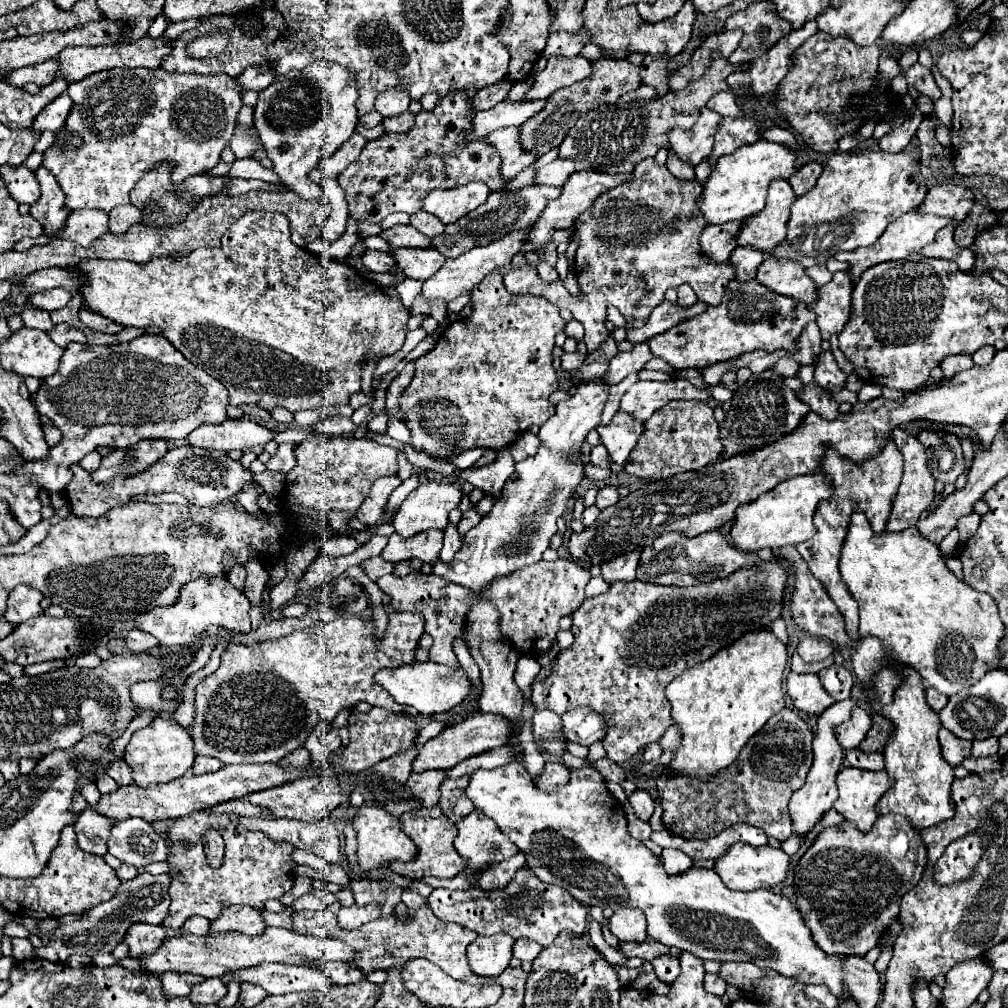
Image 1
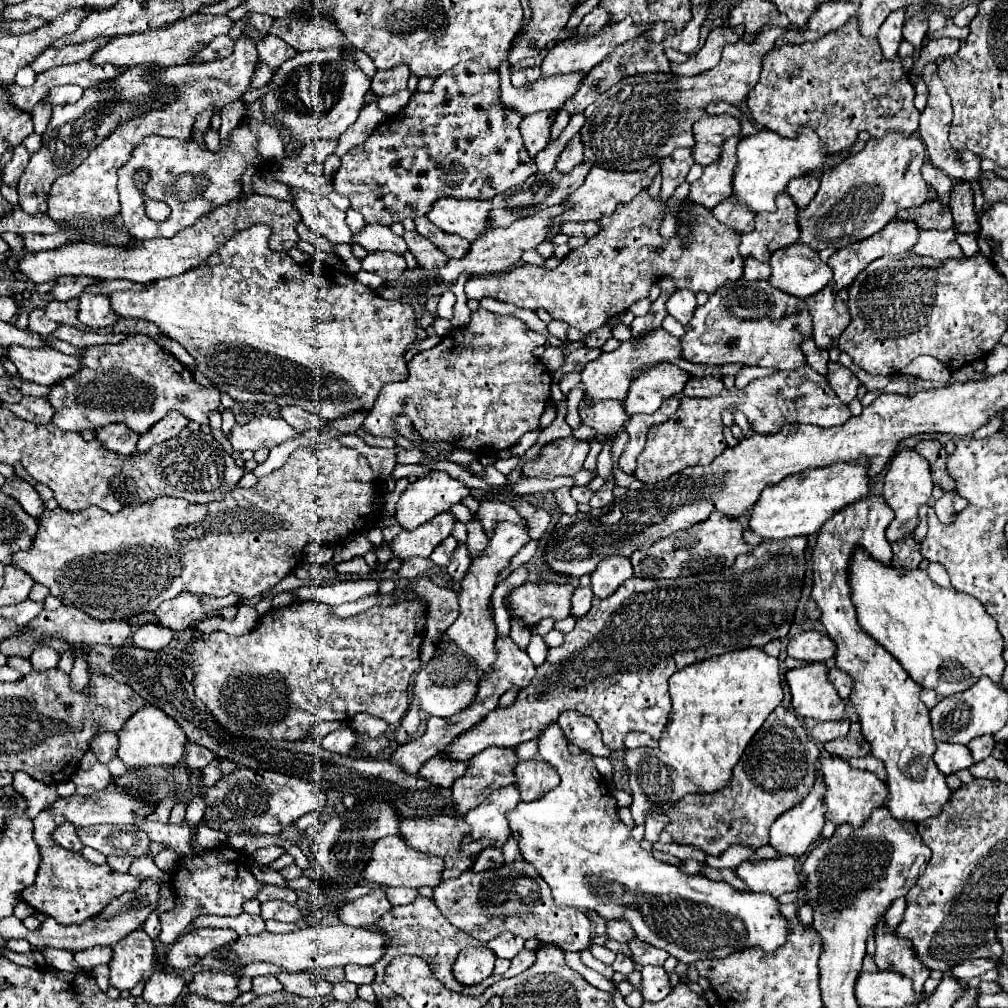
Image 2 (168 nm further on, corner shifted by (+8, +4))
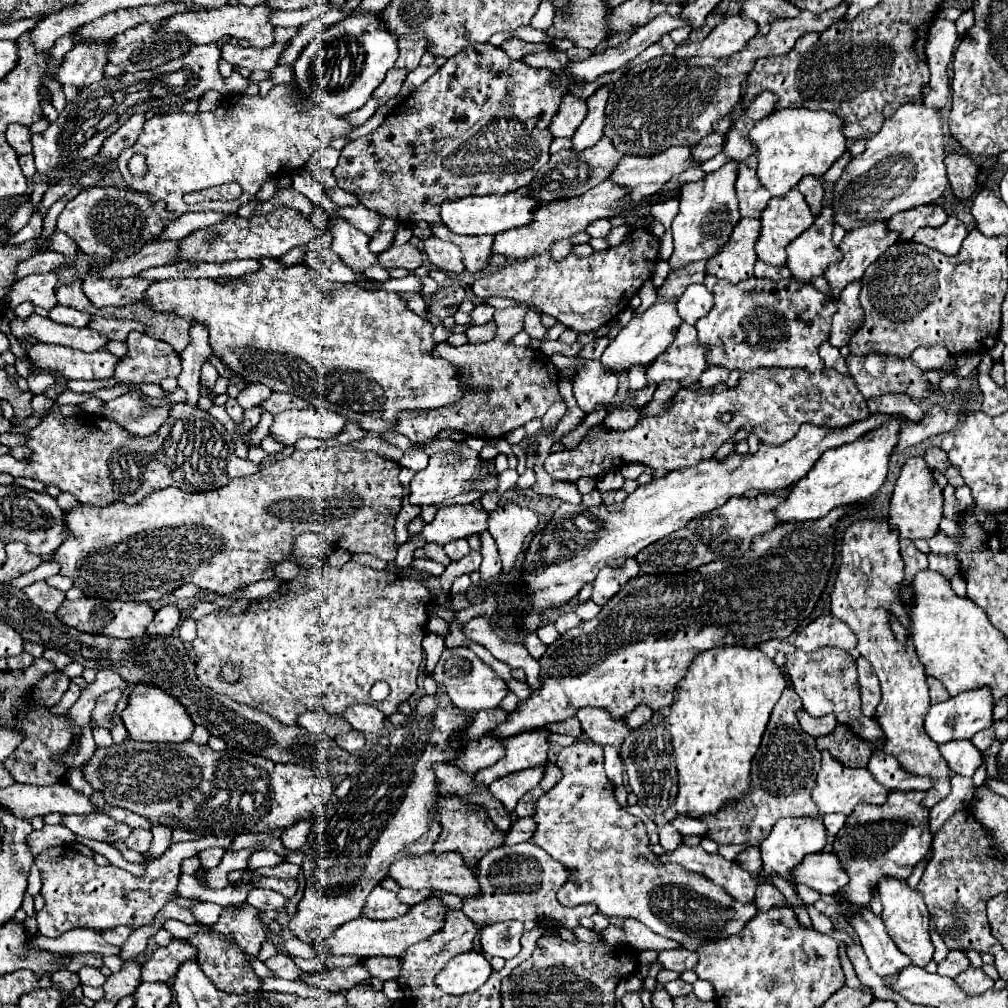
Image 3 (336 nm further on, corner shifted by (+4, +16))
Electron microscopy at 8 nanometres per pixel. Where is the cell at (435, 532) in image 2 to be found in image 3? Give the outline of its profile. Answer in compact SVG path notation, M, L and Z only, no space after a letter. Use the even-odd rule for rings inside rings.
M452 504L438 508L432 522L424 524L420 530L420 536L426 538L426 542L446 544L456 538L468 538L472 534L480 534L488 528L488 514L484 510L476 510L474 506L466 504Z

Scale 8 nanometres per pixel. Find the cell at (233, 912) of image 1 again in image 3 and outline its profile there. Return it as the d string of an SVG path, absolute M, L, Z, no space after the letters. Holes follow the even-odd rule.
M172 938L168 946L160 946L142 966L144 982L168 982L176 976L180 964L196 958L196 946L190 940Z

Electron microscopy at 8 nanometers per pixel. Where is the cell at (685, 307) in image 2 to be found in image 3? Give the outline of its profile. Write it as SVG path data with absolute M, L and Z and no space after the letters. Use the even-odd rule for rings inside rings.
M690 284L686 288L686 292L678 298L676 308L678 308L678 314L684 322L696 324L698 318L708 314L712 304L714 304L712 292L708 292L704 284Z

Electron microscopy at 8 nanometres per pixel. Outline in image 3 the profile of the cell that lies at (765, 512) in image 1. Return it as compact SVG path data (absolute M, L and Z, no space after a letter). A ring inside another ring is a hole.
M894 418L888 424L876 430L870 430L868 434L864 434L864 438L856 442L842 444L840 448L832 448L824 452L820 460L812 466L812 470L788 490L788 496L784 498L784 502L776 506L774 516L780 522L818 520L838 506L848 506L848 504L858 504L868 500L872 494L880 490L880 486L886 480L888 460L896 444L898 430L900 430L900 420Z

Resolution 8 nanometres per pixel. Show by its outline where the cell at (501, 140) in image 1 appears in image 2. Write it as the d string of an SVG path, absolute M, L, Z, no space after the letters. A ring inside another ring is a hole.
M536 112L522 120L520 132L526 142L528 154L534 158L550 144L550 128L556 122L556 112Z

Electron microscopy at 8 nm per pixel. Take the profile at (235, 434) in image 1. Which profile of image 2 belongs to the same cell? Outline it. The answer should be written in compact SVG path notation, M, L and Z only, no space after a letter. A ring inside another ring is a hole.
M258 416L254 422L246 426L234 426L230 434L230 444L236 452L244 450L260 450L260 448L274 448L286 440L292 440L300 436L294 426L286 424L282 418L270 418L270 416Z

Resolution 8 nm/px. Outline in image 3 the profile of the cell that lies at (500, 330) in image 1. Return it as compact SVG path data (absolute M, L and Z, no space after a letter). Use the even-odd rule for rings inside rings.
M508 306L494 312L496 338L482 344L452 346L448 342L436 344L434 356L446 358L460 370L460 382L466 384L464 396L450 406L436 408L432 412L404 412L396 420L396 432L408 436L412 442L424 442L434 438L440 430L452 428L476 438L502 438L508 432L524 426L532 418L542 418L548 406L560 398L558 394L558 372L550 358L530 346L514 346L510 340L524 326L526 308Z

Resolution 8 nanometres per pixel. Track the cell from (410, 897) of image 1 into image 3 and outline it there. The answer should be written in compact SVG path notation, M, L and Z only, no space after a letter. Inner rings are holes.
M400 888L400 890L398 890L398 898L400 898L404 904L414 906L414 904L418 904L418 902L428 900L428 898L430 898L430 892L412 892L410 888Z

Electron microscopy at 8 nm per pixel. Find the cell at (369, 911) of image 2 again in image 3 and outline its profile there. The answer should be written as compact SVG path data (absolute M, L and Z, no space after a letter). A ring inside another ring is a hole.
M380 886L380 888L374 888L372 894L368 896L362 916L372 918L372 920L390 920L406 912L408 912L408 904L402 904L396 892Z

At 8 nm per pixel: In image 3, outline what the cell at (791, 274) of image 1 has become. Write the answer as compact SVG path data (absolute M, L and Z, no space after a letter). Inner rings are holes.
M826 206L814 220L812 228L788 244L786 266L794 280L808 284L816 276L824 276L826 268L838 262L842 252L832 244L832 210Z

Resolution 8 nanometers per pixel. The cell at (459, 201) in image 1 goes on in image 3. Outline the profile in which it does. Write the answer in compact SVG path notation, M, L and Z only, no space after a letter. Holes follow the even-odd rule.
M520 192L500 194L500 196L466 196L460 200L444 200L444 206L440 206L442 222L456 234L498 234L510 228L524 226L532 220L532 210L540 206L540 202L532 196L524 196Z

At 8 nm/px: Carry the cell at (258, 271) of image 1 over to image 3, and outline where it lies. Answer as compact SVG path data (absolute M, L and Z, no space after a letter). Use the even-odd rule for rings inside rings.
M260 258L260 268L256 272L238 276L238 278L226 278L224 282L218 280L210 280L210 278L200 278L200 280L158 280L152 282L150 288L146 290L144 296L144 304L148 304L154 312L170 312L176 314L188 322L198 322L204 324L210 330L210 348L212 352L224 362L224 366L232 372L236 372L244 382L254 384L266 384L268 388L272 388L274 392L292 392L304 400L308 400L312 406L322 408L322 410L332 410L342 414L348 420L358 420L362 424L362 428L372 430L372 432L386 432L394 428L394 420L398 410L422 410L428 412L432 408L440 408L446 404L456 402L464 388L458 384L456 380L456 368L452 364L448 364L448 360L444 358L436 358L432 356L432 348L434 348L434 340L432 340L432 332L434 326L420 318L418 314L414 314L406 302L394 294L394 292L386 292L386 290L368 290L362 286L354 286L354 284L340 284L340 282L330 282L326 278L322 278L314 268L306 266L306 264L294 264L294 266L282 266L280 258Z

